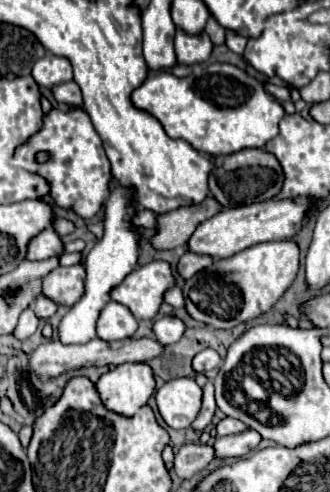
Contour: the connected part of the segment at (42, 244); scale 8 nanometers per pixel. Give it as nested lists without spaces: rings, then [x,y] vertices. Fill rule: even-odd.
[[[54,228],[42,230],[28,244],[28,260],[48,260],[52,256],[60,256],[64,252],[64,242]]]

